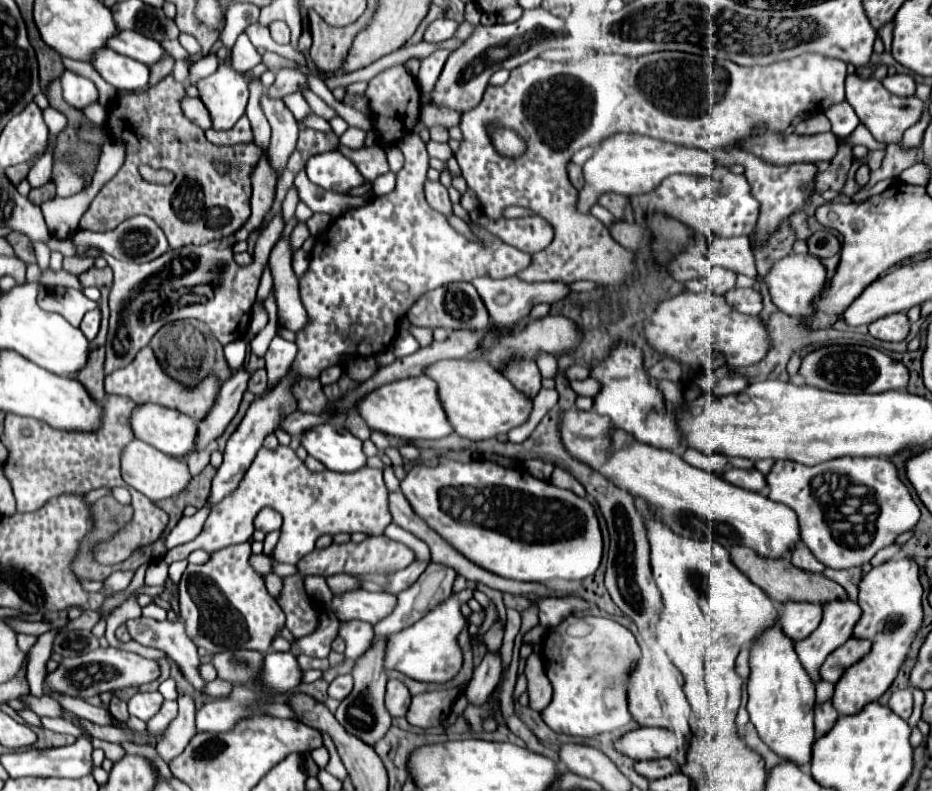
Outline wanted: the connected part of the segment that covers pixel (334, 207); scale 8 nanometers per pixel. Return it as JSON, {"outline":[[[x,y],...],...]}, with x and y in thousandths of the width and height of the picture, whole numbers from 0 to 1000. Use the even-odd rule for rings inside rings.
{"outline":[[[324,214],[318,226],[315,226],[315,234],[320,236],[320,244],[322,244],[322,252],[337,267],[337,269],[354,269],[354,272],[367,272],[367,264],[376,264],[378,257],[380,262],[388,262],[393,259],[401,244],[395,241],[393,247],[388,249],[373,249],[373,247],[367,247],[367,244],[358,244],[358,241],[352,241],[352,239],[345,239],[341,234],[337,234],[328,216]]]}

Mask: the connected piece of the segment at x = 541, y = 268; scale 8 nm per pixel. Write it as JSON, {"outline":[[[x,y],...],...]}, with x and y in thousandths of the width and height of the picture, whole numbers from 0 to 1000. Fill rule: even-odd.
{"outline":[[[708,64],[708,67],[697,67],[697,70],[689,70],[689,72],[672,72],[672,70],[637,70],[633,75],[627,75],[622,80],[594,80],[594,77],[584,77],[584,75],[571,75],[554,87],[547,90],[547,100],[541,105],[541,107],[526,107],[517,123],[517,128],[504,138],[504,140],[496,144],[494,152],[494,164],[496,166],[497,178],[494,180],[494,188],[488,195],[488,200],[494,211],[496,224],[500,226],[502,236],[506,241],[511,241],[513,252],[515,252],[515,267],[528,277],[534,277],[539,274],[539,264],[547,262],[547,259],[556,259],[556,262],[567,262],[571,267],[575,267],[577,272],[582,272],[584,277],[590,279],[590,284],[594,287],[594,305],[579,320],[573,320],[571,322],[571,335],[564,338],[556,350],[562,353],[562,355],[603,355],[603,358],[616,358],[616,355],[622,355],[622,353],[633,353],[633,355],[639,355],[639,358],[646,358],[646,360],[659,360],[659,358],[667,358],[667,355],[680,355],[682,350],[682,343],[687,343],[687,332],[685,332],[685,325],[670,315],[667,310],[663,310],[652,287],[648,282],[644,282],[639,274],[635,272],[624,272],[618,267],[618,252],[620,252],[620,241],[614,236],[612,226],[609,226],[609,216],[607,216],[607,209],[612,206],[614,196],[629,186],[629,183],[642,183],[646,181],[650,173],[659,171],[659,168],[685,168],[685,171],[695,171],[695,173],[704,173],[704,176],[710,176],[710,178],[719,178],[719,181],[725,181],[725,183],[734,183],[734,186],[751,186],[751,188],[758,188],[773,209],[798,209],[800,214],[800,226],[807,236],[807,247],[815,254],[815,277],[813,277],[813,284],[805,300],[805,310],[811,312],[813,307],[822,305],[843,277],[848,277],[848,272],[852,272],[854,267],[858,267],[863,259],[865,259],[865,252],[867,252],[867,234],[876,234],[876,221],[878,221],[878,214],[873,206],[852,206],[852,209],[828,209],[824,204],[818,204],[813,196],[807,196],[803,193],[800,188],[794,188],[794,178],[800,176],[800,173],[809,173],[809,171],[815,171],[815,168],[837,168],[837,166],[843,166],[848,161],[848,155],[852,153],[852,148],[856,143],[867,143],[869,135],[871,140],[878,138],[878,140],[886,140],[891,133],[897,133],[901,128],[906,128],[906,100],[908,100],[908,80],[901,77],[901,75],[891,75],[891,72],[882,72],[878,67],[863,67],[858,72],[852,72],[852,75],[843,75],[843,77],[835,77],[835,80],[828,80],[828,82],[822,82],[822,85],[794,85],[781,75],[766,75],[766,72],[753,72],[753,70],[742,70],[742,67],[730,67],[730,64]],[[526,158],[534,158],[534,161],[543,161],[543,163],[549,163],[554,166],[562,181],[564,181],[564,191],[558,196],[558,198],[541,198],[536,196],[528,178],[526,178],[526,171],[524,171],[524,161]]]}

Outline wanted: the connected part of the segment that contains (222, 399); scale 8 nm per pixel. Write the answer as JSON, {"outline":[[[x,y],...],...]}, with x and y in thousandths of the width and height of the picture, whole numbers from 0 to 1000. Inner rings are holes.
{"outline":[[[253,469],[234,494],[234,507],[230,507],[230,517],[212,532],[212,558],[208,558],[208,573],[221,568],[221,563],[230,555],[234,555],[242,537],[249,532],[249,527],[255,522],[255,512],[260,507],[260,499],[264,494],[268,472]]]}

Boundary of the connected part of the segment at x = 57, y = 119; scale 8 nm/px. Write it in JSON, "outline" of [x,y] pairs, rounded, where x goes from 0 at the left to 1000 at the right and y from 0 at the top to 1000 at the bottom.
{"outline":[[[49,135],[45,140],[45,145],[47,145],[47,153],[49,153],[49,158],[52,158],[54,166],[67,166],[71,161],[71,145],[64,143],[64,140],[60,140],[58,135]]]}

